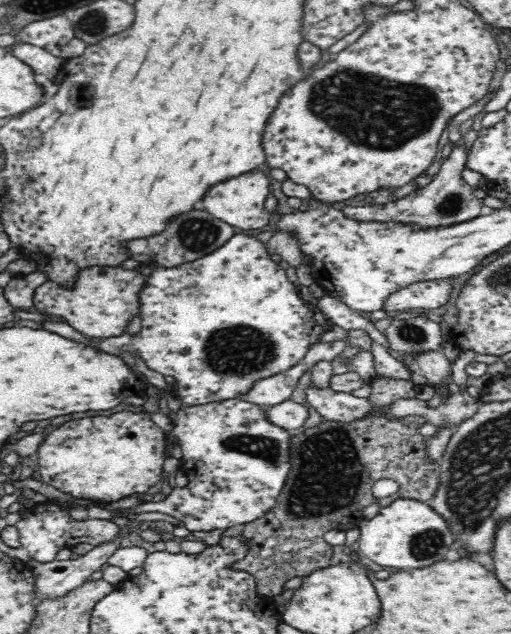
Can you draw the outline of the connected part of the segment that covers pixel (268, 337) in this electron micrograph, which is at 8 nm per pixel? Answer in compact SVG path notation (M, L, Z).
M234 234L222 247L216 249L216 251L210 252L208 255L202 256L196 261L190 263L184 263L177 265L176 267L162 267L157 266L152 273L146 279L144 279L144 285L140 287L138 291L138 315L140 316L141 329L137 333L129 333L127 331L122 332L118 337L108 337L106 339L88 339L84 337L82 333L74 331L72 327L62 327L62 323L43 323L42 327L52 331L52 333L58 333L58 335L66 335L68 339L74 339L78 343L84 343L84 345L90 345L90 347L98 347L100 351L104 353L110 353L110 355L120 356L124 351L131 353L134 357L140 357L140 359L153 371L158 371L162 375L168 377L174 377L174 391L178 397L183 401L184 405L195 406L202 405L204 403L212 403L214 401L222 401L222 399L236 398L236 395L240 393L246 393L254 381L258 379L264 379L268 375L274 375L278 371L290 370L297 362L300 362L306 355L306 351L311 348L315 343L318 343L320 335L327 330L333 328L333 323L326 319L325 314L318 308L318 306L312 306L306 304L306 302L300 299L298 296L297 286L294 286L286 276L284 269L280 268L280 264L274 263L267 252L264 250L262 242L256 240L254 237L248 237L248 235L236 235Z

